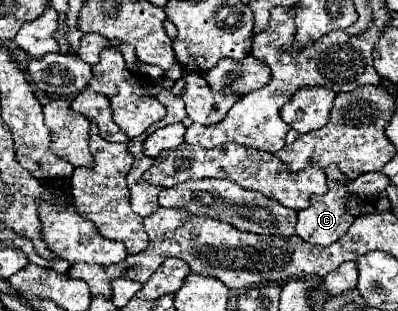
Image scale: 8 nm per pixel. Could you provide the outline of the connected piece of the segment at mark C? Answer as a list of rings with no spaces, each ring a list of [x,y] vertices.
[[[331,186],[325,196],[313,196],[307,210],[297,212],[297,234],[313,246],[329,246],[337,242],[353,224],[353,216],[345,208],[347,186]]]

